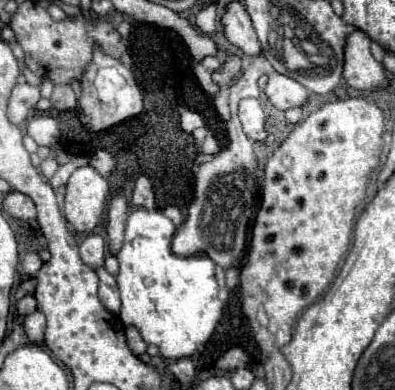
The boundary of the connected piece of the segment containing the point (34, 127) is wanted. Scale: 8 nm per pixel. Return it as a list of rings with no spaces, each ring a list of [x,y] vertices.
[[[33,117],[27,125],[27,133],[35,139],[37,145],[53,145],[55,141],[59,141],[61,137],[61,131],[59,131],[59,125],[53,117]]]

